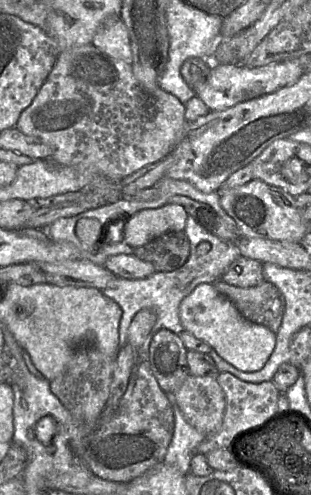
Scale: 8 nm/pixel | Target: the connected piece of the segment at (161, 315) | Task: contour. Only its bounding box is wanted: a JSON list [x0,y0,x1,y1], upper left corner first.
[101,215,241,362]

